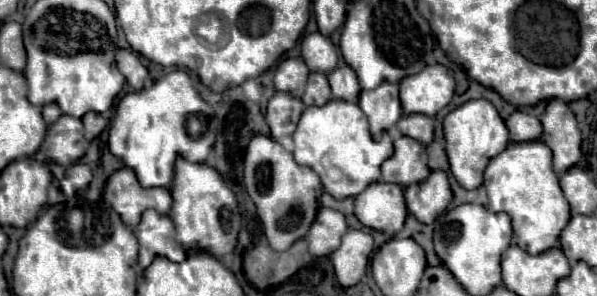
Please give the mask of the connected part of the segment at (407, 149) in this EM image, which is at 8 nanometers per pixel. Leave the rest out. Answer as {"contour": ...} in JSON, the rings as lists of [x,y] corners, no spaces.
{"contour":[[[399,136],[395,140],[395,154],[383,162],[381,180],[405,188],[425,182],[429,172],[425,146],[407,136]]]}

